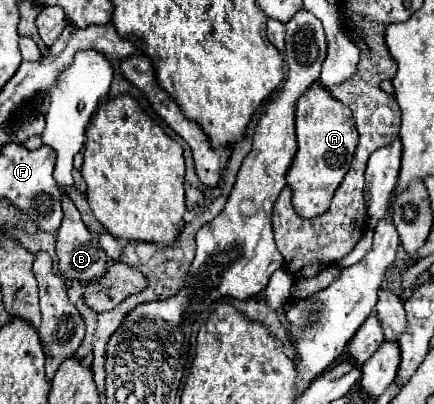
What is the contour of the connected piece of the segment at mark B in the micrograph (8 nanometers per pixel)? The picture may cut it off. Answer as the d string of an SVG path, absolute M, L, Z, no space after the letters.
M61 195L61 207L63 207L63 223L57 231L57 257L59 257L59 271L63 273L65 279L79 281L79 283L91 283L97 281L101 275L107 273L109 269L109 257L101 249L99 241L95 235L85 227L81 221L81 215L77 207L71 203L67 195Z

